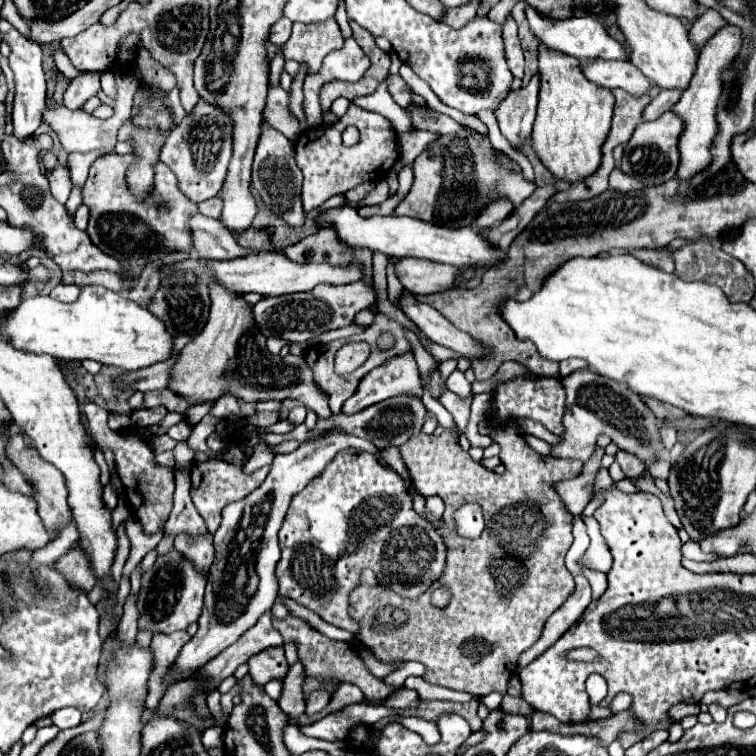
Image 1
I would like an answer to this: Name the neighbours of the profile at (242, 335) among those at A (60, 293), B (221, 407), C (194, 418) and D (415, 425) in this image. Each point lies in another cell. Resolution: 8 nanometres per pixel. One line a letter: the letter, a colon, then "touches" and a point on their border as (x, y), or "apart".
A: apart
B: touches (228, 393)
C: touches (203, 402)
D: touches (326, 418)

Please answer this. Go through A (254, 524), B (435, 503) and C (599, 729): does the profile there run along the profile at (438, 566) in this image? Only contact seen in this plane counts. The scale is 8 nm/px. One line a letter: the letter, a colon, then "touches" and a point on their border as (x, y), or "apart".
A: touches (299, 492)
B: touches (427, 519)
C: touches (391, 589)

